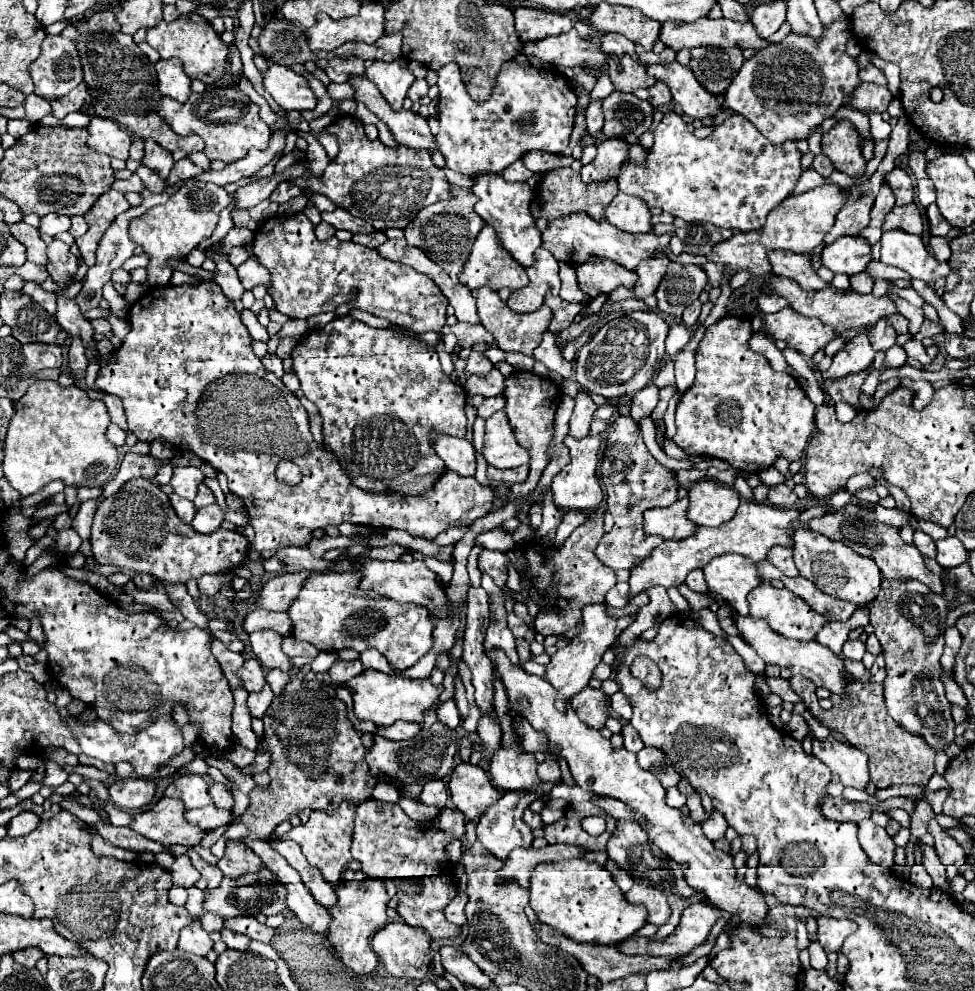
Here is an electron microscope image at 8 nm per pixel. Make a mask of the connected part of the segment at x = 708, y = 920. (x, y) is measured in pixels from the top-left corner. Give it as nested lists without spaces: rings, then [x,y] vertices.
[[[694,903],[682,911],[682,919],[676,929],[660,939],[650,941],[648,937],[632,937],[616,945],[626,955],[650,955],[650,957],[678,957],[690,953],[696,945],[704,943],[710,927],[720,919],[720,913],[708,903]]]

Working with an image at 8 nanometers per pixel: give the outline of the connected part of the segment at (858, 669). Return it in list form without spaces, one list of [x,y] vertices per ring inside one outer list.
[[[841,653],[838,657],[842,657],[844,665],[846,665],[846,670],[850,672],[856,680],[865,682],[872,678],[872,673],[866,670],[862,662],[852,661]]]

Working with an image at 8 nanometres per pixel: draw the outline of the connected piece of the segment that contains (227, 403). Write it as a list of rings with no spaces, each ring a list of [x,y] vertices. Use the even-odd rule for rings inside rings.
[[[200,281],[196,285],[180,287],[152,287],[130,307],[128,319],[132,329],[118,349],[116,363],[110,367],[100,367],[96,385],[102,391],[122,399],[128,429],[134,431],[140,441],[162,437],[170,445],[198,455],[228,477],[230,491],[244,501],[250,525],[256,529],[252,545],[258,553],[276,549],[280,545],[304,547],[312,539],[312,529],[340,525],[342,521],[372,527],[392,527],[414,537],[434,539],[440,531],[446,531],[452,525],[470,525],[492,509],[492,487],[484,487],[474,477],[460,477],[452,471],[444,471],[434,489],[422,497],[368,493],[354,487],[346,471],[338,465],[338,459],[312,439],[308,413],[298,397],[282,383],[282,379],[268,373],[262,361],[252,353],[250,333],[242,323],[240,313],[224,297],[216,281]],[[248,437],[252,437],[252,449],[244,449],[244,441],[248,441]],[[284,459],[294,461],[300,467],[302,481],[296,487],[276,481],[276,465]]]

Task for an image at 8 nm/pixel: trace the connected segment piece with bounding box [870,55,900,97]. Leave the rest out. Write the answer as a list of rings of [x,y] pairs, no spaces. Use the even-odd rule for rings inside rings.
[[[870,55],[870,57],[872,57],[872,63],[874,63],[878,69],[884,71],[886,81],[888,81],[886,87],[888,87],[890,93],[896,97],[896,95],[900,93],[900,69],[898,69],[898,65],[888,63],[888,61],[882,61],[882,59],[876,57],[876,55]]]

